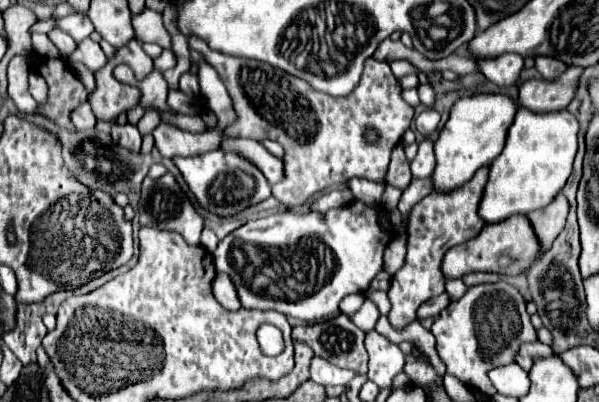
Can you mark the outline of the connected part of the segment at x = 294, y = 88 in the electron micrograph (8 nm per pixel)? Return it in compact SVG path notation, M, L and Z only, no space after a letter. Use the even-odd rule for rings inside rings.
M190 37L188 43L190 49L196 49L206 57L224 81L238 113L232 127L240 127L240 123L266 123L270 133L276 131L272 137L284 147L284 181L272 185L274 199L286 207L296 207L332 185L344 185L350 177L366 177L376 183L386 183L390 151L400 143L414 117L414 109L400 97L402 87L388 63L372 57L366 59L358 87L344 99L334 99L332 95L314 91L304 79L268 63L212 51L196 37ZM368 125L380 135L374 145L368 145L362 137Z

